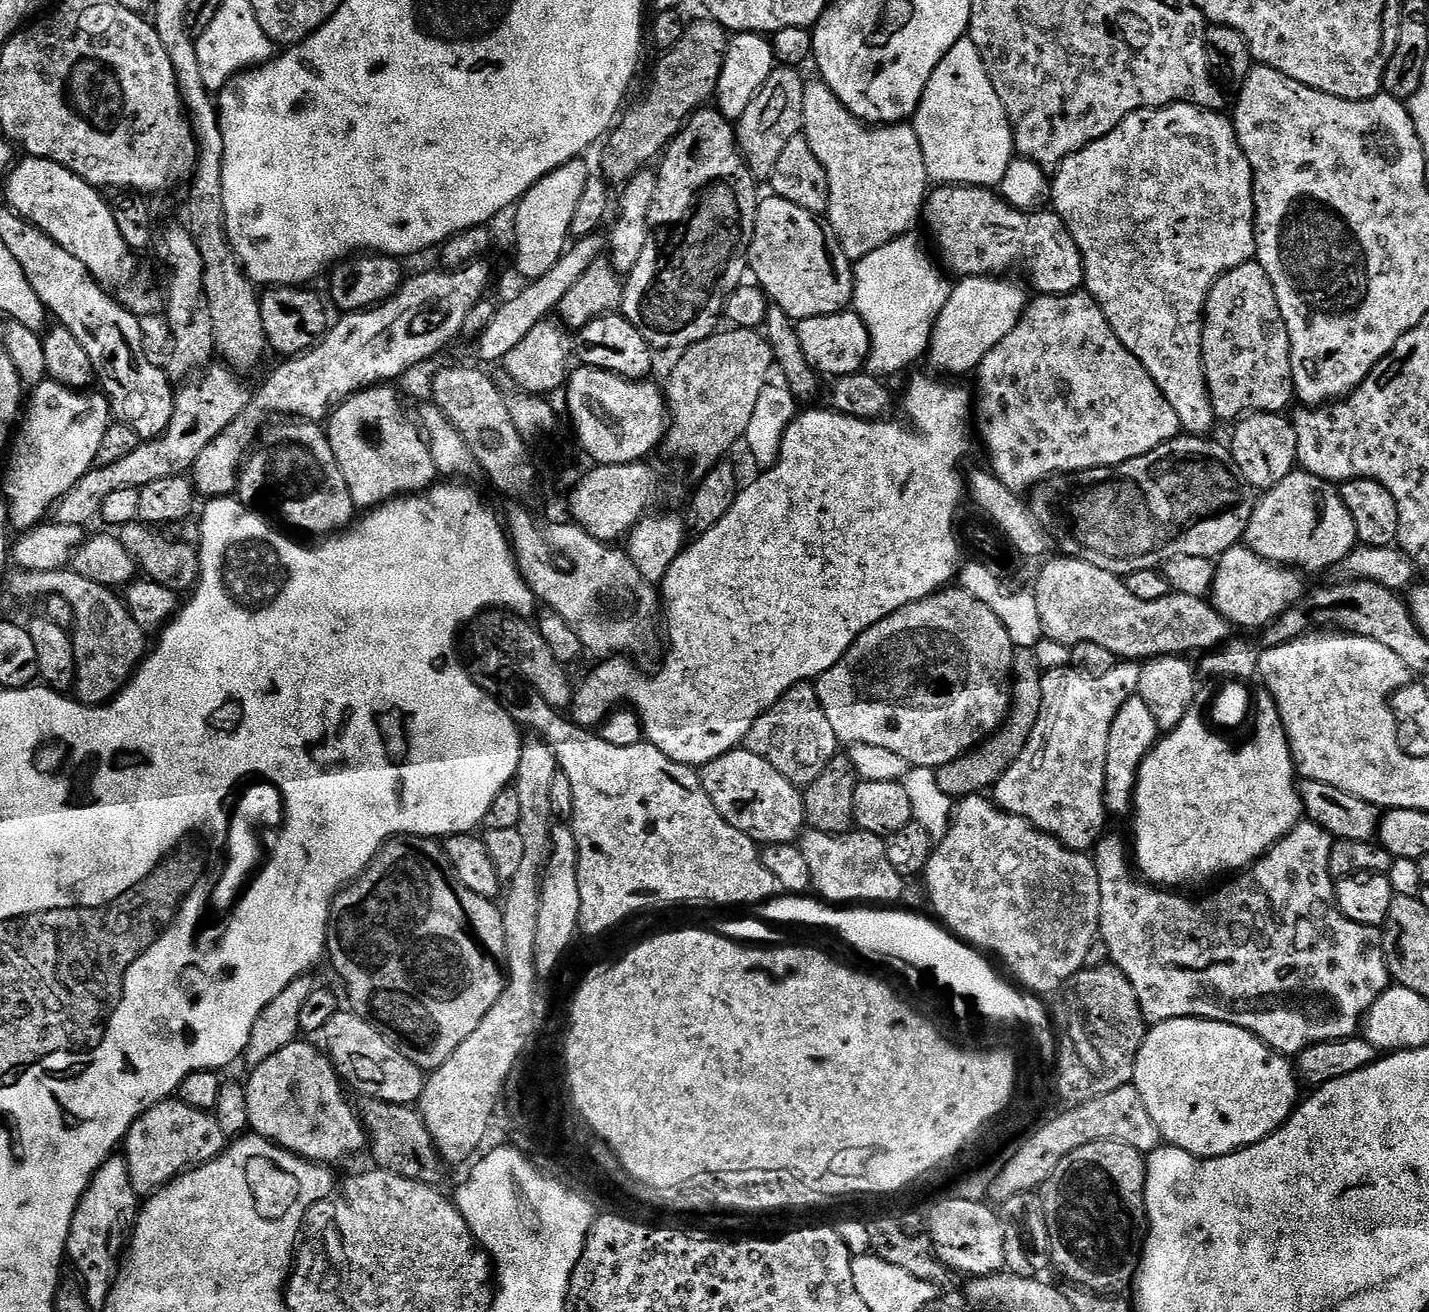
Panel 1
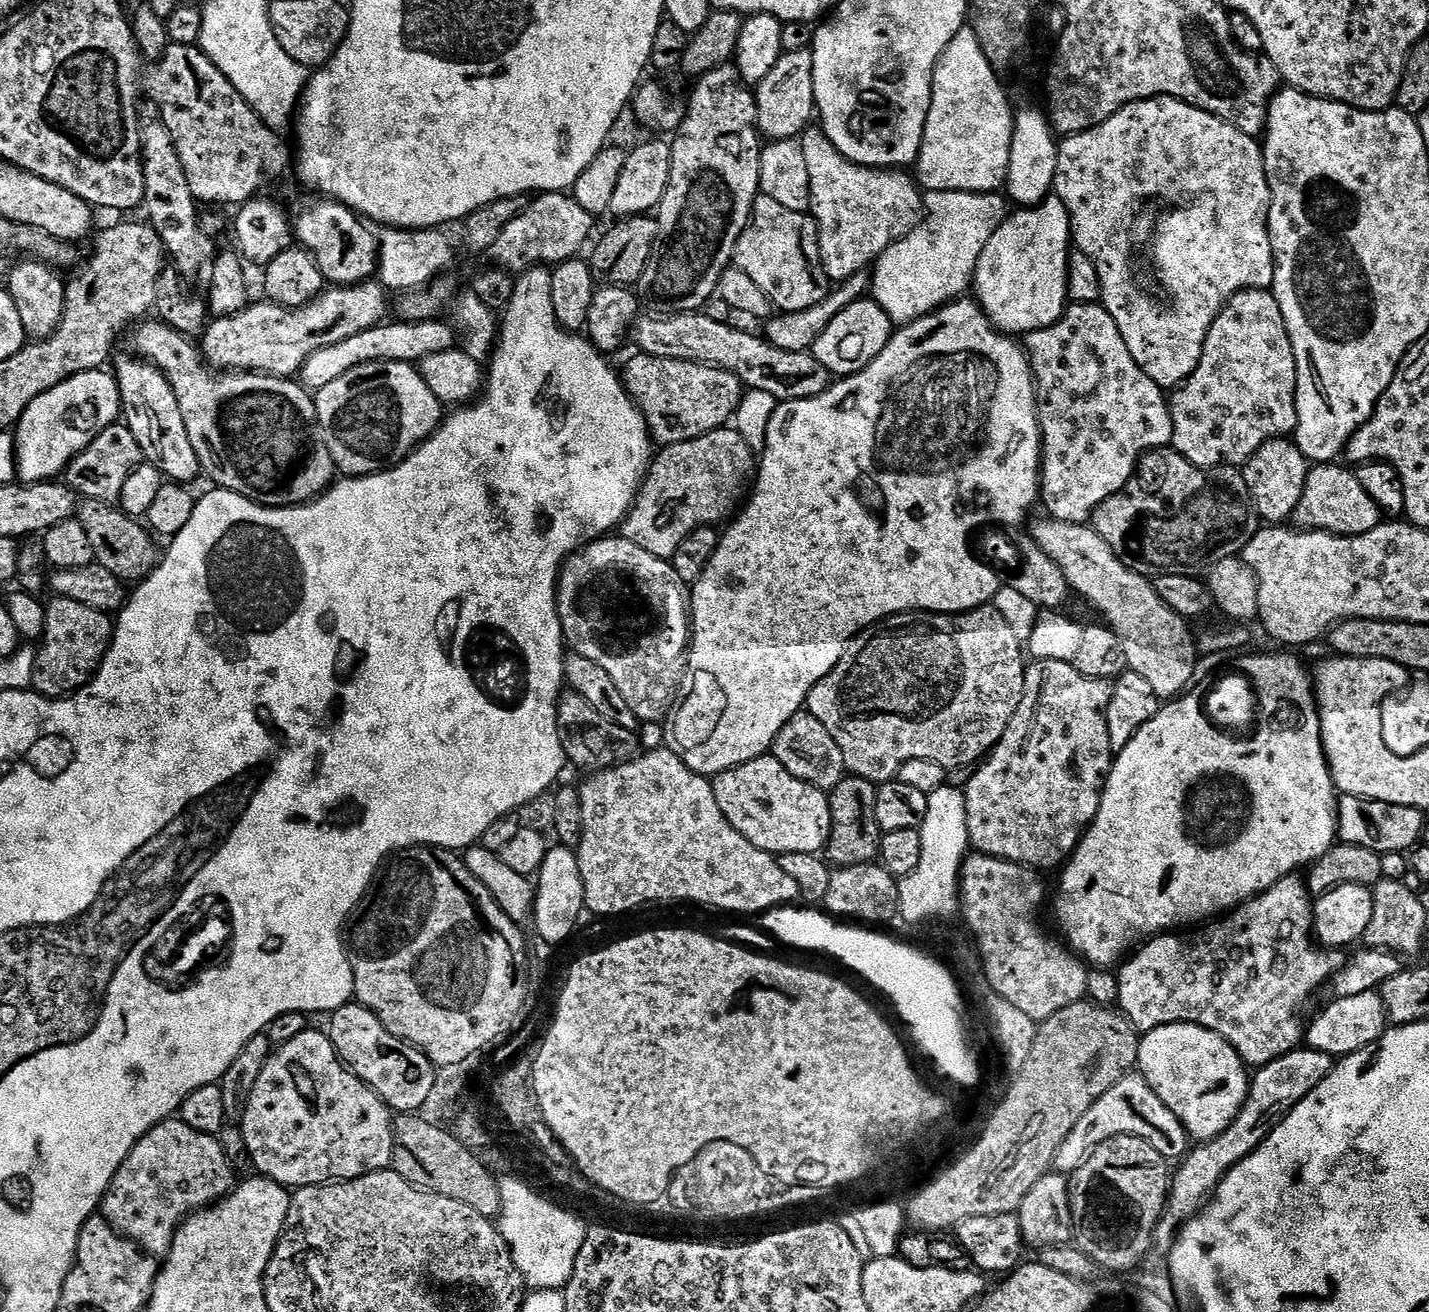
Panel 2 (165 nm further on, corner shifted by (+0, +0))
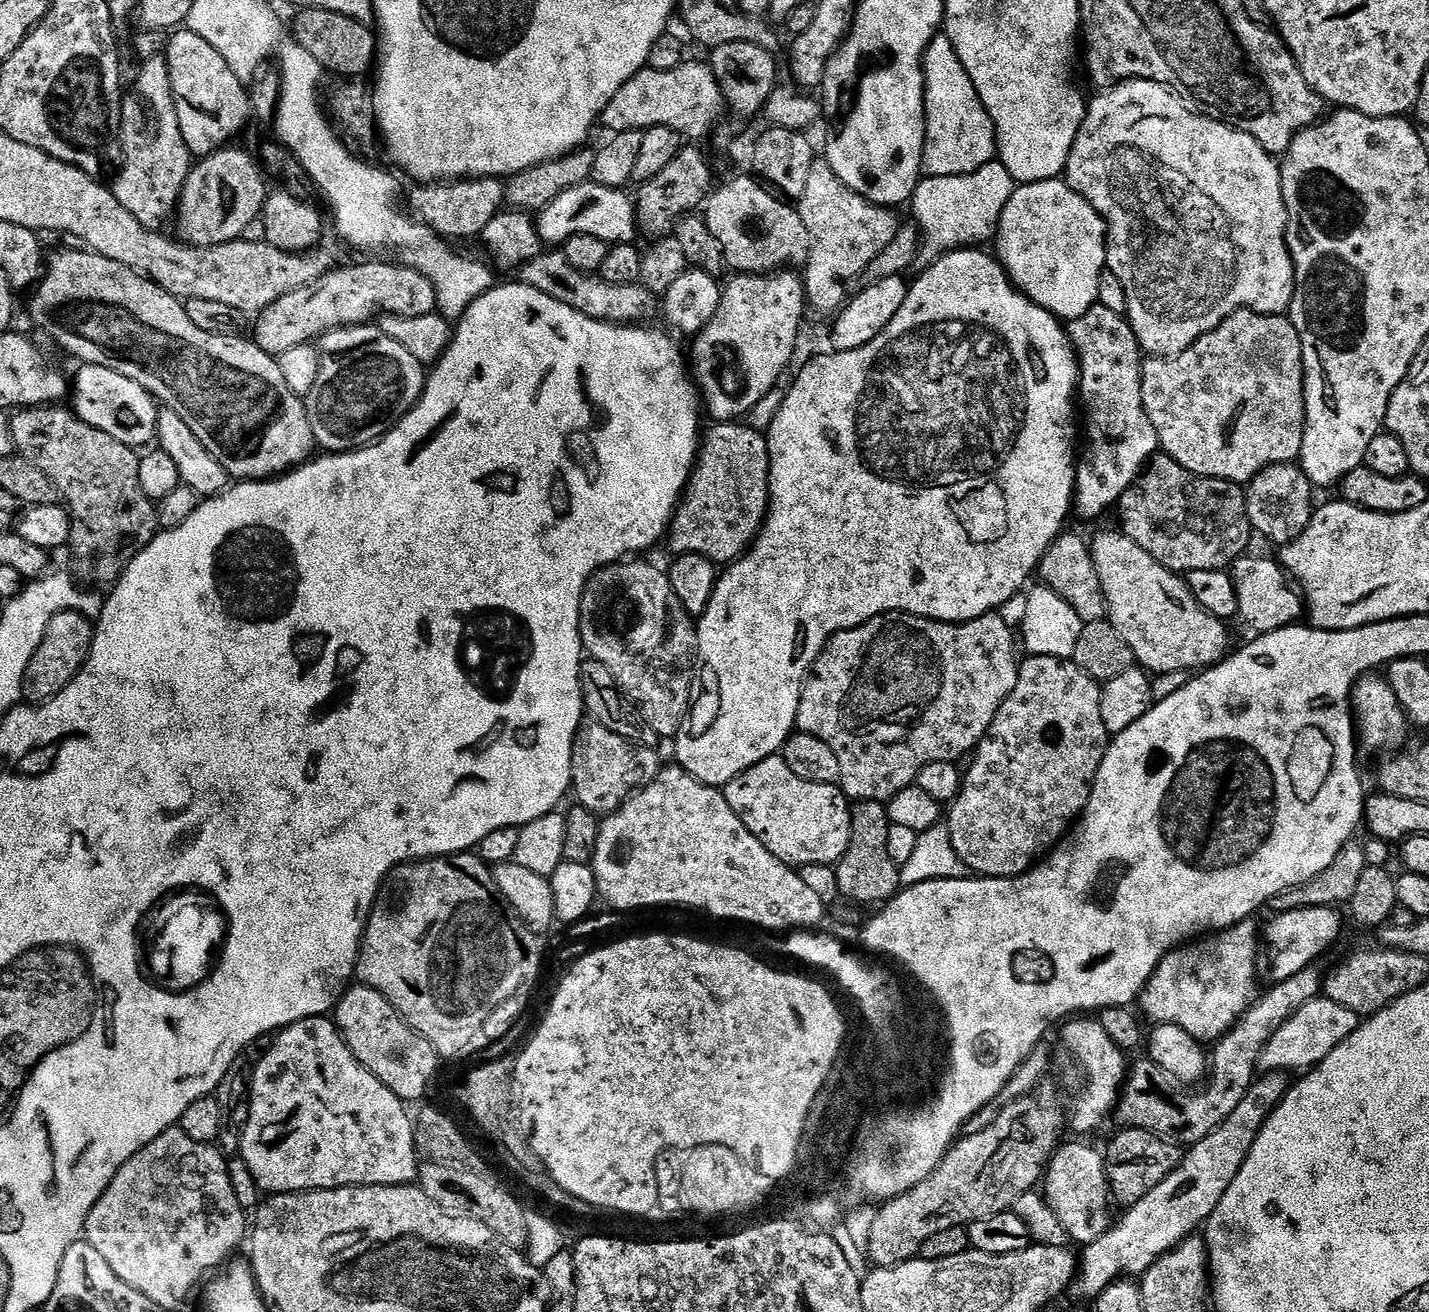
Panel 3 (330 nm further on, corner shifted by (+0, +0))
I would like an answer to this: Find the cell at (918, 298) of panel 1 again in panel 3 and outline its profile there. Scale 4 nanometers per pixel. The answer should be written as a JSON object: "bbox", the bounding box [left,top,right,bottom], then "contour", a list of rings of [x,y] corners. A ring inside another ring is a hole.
{"bbox":[910,159,1017,262],"contour":[[[999,159],[970,174],[921,179],[910,201],[910,209],[916,215],[915,223],[922,233],[919,259],[931,262],[957,248],[971,248],[983,245],[983,240],[991,241],[1000,224],[1002,210],[1006,210],[1006,202],[1010,202],[1016,187],[1017,181],[1012,179],[1010,170],[1006,170]]]}

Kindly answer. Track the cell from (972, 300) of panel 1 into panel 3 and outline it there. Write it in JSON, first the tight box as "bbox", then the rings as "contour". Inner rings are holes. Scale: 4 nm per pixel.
{"bbox":[995,179,1108,322],"contour":[[[1063,179],[1020,184],[996,227],[995,255],[1013,285],[1061,322],[1082,318],[1098,303],[1098,282],[1108,262],[1104,220]]]}

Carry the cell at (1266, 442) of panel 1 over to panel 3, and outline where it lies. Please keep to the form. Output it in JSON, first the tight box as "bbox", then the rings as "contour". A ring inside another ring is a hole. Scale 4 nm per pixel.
{"bbox":[1244,463,1314,546],"contour":[[[1295,463],[1263,468],[1254,479],[1248,481],[1244,497],[1253,533],[1257,537],[1265,536],[1266,539],[1273,540],[1276,546],[1289,544],[1291,540],[1299,538],[1302,530],[1312,520],[1312,492],[1314,493],[1313,484]]]}

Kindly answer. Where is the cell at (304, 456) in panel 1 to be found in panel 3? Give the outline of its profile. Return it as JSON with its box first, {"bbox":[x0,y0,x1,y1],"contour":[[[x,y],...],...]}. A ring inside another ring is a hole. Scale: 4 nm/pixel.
{"bbox":[28,248,317,481],"contour":[[[64,248],[61,252],[56,252],[53,256],[51,253],[47,257],[46,267],[38,283],[31,289],[30,295],[32,297],[28,300],[29,318],[58,347],[65,348],[70,355],[77,356],[80,362],[84,364],[102,366],[106,370],[114,370],[118,374],[130,378],[130,382],[138,382],[138,386],[145,388],[152,395],[153,400],[159,402],[165,408],[174,410],[174,414],[178,414],[178,418],[182,418],[182,422],[186,422],[186,426],[190,426],[190,430],[194,430],[194,438],[198,438],[198,442],[202,442],[202,446],[210,452],[215,460],[222,464],[233,481],[271,480],[292,471],[294,468],[299,468],[301,464],[307,464],[309,460],[313,459],[314,451],[312,452],[312,448],[317,447],[317,442],[310,430],[310,420],[304,409],[303,399],[295,396],[290,388],[286,386],[286,380],[282,378],[282,370],[277,357],[271,356],[268,352],[263,352],[257,344],[251,339],[246,340],[247,338],[243,335],[223,336],[222,334],[210,334],[204,330],[198,330],[198,327],[194,326],[190,322],[190,318],[187,317],[185,305],[177,297],[159,288],[154,281],[147,280],[145,276],[139,276],[134,270],[130,270],[110,258],[99,256],[94,251],[76,248]]]}

